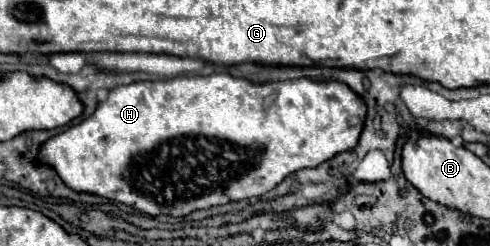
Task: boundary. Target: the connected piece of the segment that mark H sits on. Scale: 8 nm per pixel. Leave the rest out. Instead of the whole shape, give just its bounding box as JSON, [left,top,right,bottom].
[38,73,366,217]

